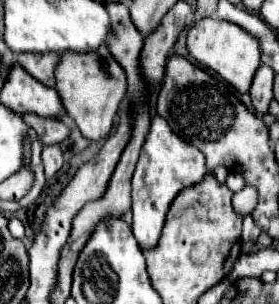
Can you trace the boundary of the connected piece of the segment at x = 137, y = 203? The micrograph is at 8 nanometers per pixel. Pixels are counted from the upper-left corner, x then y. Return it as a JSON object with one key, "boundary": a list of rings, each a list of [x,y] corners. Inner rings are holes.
{"boundary":[[[154,116],[148,138],[144,142],[144,150],[140,152],[140,160],[136,164],[134,178],[132,178],[132,202],[134,202],[132,232],[142,250],[154,248],[158,244],[170,202],[178,196],[178,192],[186,186],[194,186],[194,184],[202,182],[206,172],[208,170],[206,170],[202,152],[198,148],[182,142],[182,138],[178,138],[170,130],[170,126],[166,124],[164,118]]]}

